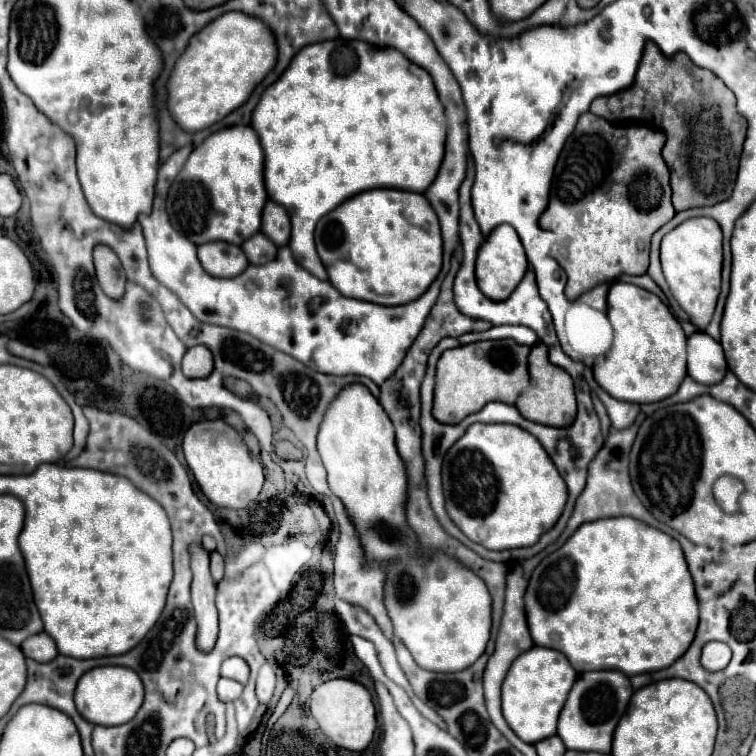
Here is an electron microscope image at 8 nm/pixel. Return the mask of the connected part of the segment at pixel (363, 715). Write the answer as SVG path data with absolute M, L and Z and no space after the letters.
M335 678L317 686L311 694L311 714L325 736L329 736L339 748L353 750L353 752L365 750L373 740L373 732L377 728L371 694L365 686L361 686L355 680Z

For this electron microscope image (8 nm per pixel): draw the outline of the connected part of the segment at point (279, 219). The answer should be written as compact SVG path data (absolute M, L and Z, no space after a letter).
M271 200L263 208L261 234L269 236L269 240L273 240L273 244L277 244L277 246L285 246L291 236L291 222L289 222L285 208L281 208L279 204L275 204Z

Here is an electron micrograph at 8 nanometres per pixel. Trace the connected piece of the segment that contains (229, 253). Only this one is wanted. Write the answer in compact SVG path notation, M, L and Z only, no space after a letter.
M225 242L201 244L197 254L205 272L215 278L235 278L249 266L243 250Z

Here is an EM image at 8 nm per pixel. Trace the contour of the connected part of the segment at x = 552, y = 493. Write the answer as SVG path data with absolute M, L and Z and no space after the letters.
M471 424L443 458L445 510L459 530L487 550L511 550L533 546L543 532L553 528L567 502L567 486L543 446L523 428L513 424Z

